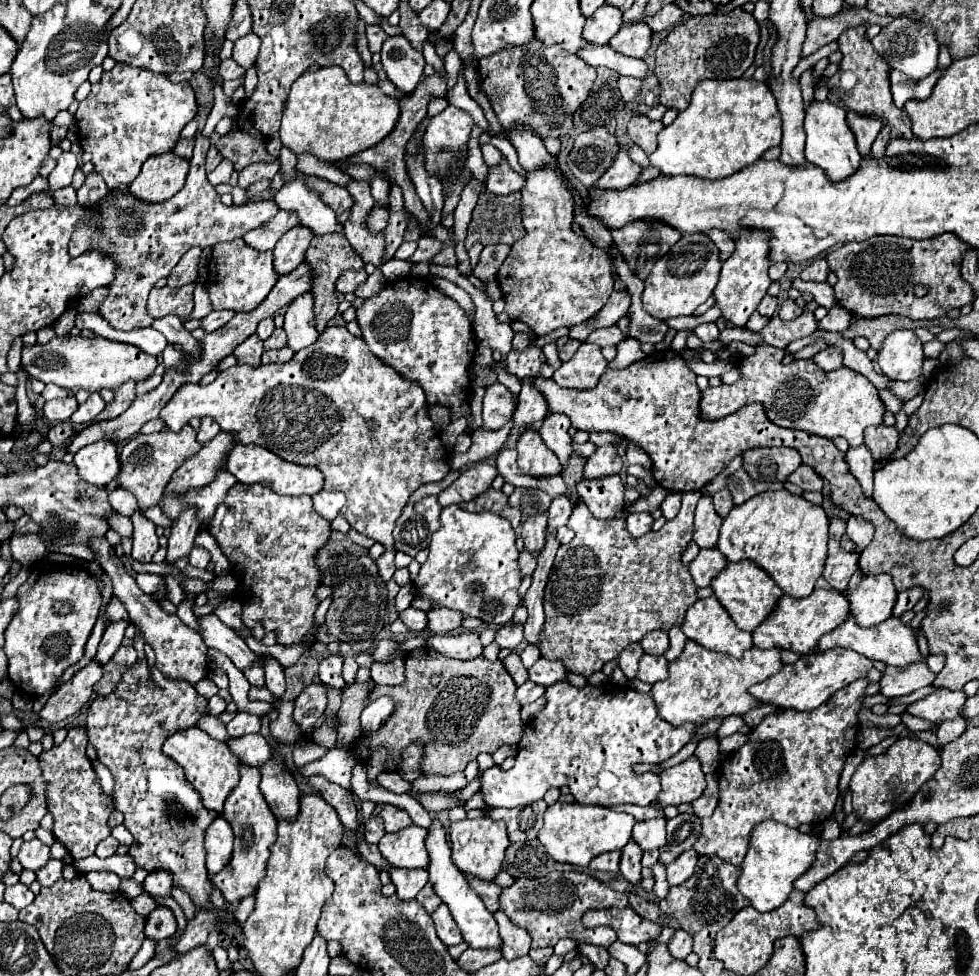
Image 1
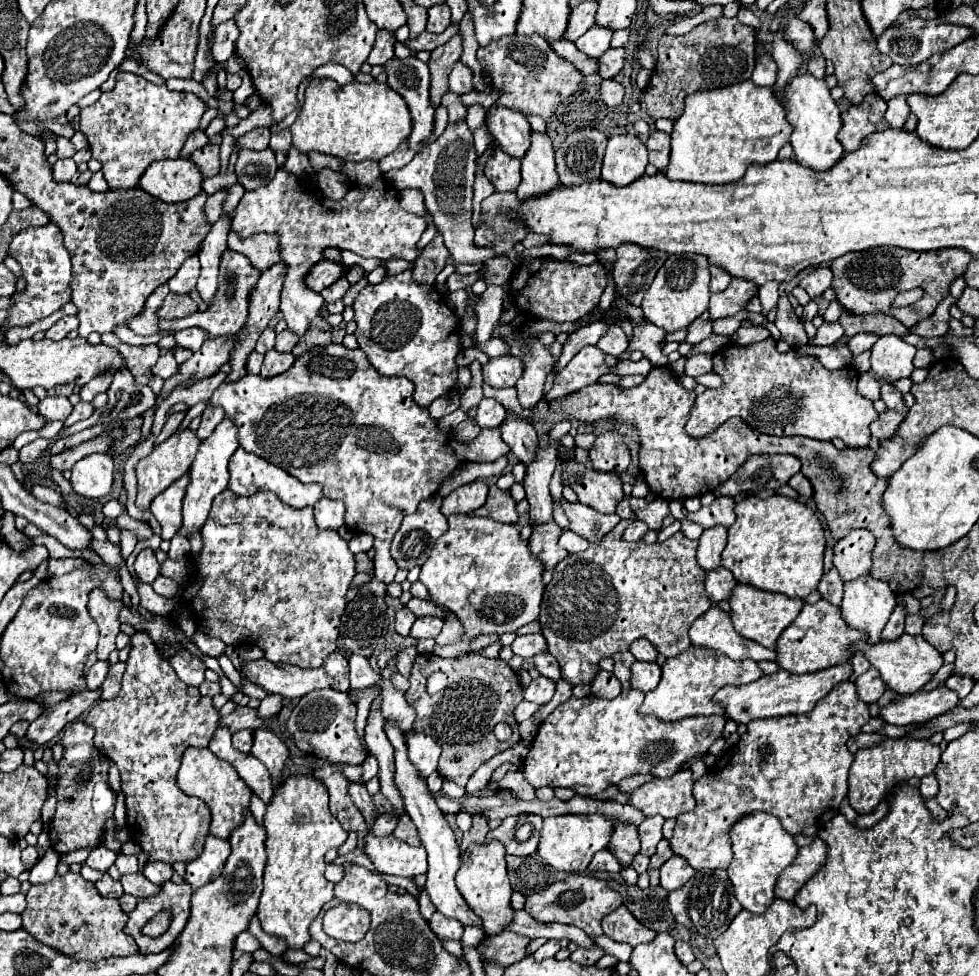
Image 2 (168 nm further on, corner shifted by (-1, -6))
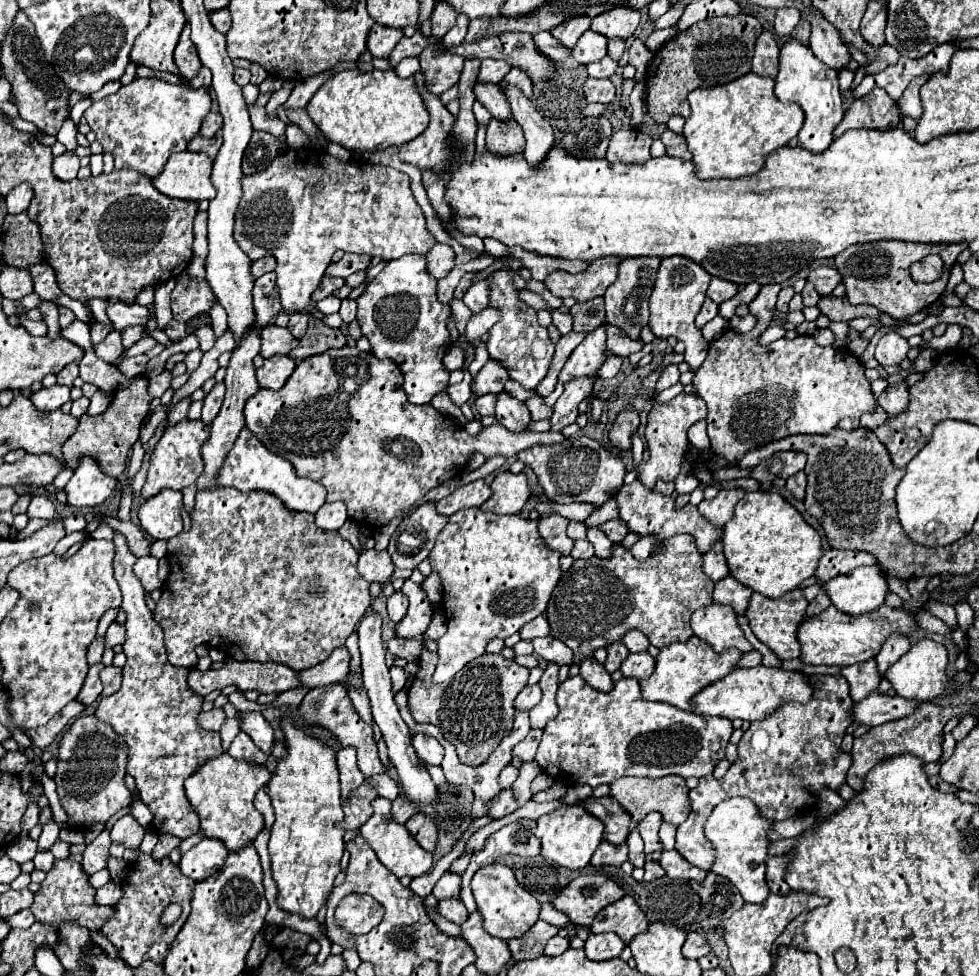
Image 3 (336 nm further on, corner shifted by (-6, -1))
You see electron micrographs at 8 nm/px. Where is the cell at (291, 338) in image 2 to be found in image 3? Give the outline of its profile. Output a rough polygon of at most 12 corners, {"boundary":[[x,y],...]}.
{"boundary":[[307,312],[291,314],[289,332],[295,338],[303,338],[307,332]]}

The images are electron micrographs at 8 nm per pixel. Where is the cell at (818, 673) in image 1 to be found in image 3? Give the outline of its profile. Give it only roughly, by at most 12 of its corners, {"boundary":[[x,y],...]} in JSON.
{"boundary":[[741,668],[697,692],[699,716],[763,720],[783,702],[807,702],[809,678]]}

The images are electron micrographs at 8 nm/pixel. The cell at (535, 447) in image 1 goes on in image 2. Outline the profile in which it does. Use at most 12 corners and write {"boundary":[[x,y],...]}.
{"boundary":[[512,417],[500,425],[504,443],[520,463],[536,459],[534,425]]}

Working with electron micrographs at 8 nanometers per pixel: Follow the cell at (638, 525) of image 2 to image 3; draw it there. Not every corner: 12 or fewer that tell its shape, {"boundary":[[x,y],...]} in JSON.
{"boundary":[[609,520],[601,524],[603,530],[613,544],[625,538],[625,524],[619,520]]}

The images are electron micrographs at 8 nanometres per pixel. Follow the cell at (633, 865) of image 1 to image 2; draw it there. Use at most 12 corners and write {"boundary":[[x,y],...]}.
{"boundary":[[616,823],[608,849],[624,869],[640,851],[636,825]]}

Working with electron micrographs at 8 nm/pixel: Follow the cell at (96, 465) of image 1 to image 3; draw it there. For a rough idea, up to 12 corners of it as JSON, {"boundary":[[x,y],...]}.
{"boundary":[[85,458],[63,488],[67,504],[103,504],[115,482]]}

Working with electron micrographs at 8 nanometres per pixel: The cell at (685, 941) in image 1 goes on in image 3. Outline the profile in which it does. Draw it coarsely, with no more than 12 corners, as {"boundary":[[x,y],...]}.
{"boundary":[[689,932],[683,946],[687,958],[699,960],[711,952],[701,934]]}

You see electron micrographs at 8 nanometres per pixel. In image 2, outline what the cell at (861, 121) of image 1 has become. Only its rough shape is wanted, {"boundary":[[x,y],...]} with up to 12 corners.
{"boundary":[[868,95],[842,113],[840,143],[848,153],[890,127],[886,101]]}

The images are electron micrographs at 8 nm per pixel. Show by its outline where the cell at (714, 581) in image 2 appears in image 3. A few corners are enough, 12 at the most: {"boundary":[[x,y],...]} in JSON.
{"boundary":[[731,576],[715,584],[713,600],[745,616],[751,590]]}

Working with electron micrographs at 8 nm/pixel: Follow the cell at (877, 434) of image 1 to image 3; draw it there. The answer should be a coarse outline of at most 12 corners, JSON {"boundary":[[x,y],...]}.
{"boundary":[[907,382],[889,384],[877,404],[889,414],[901,414],[909,404]]}

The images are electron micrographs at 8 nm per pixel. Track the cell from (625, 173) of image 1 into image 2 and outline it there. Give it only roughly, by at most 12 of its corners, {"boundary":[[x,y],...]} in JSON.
{"boundary":[[638,135],[608,139],[602,179],[624,187],[644,175]]}

